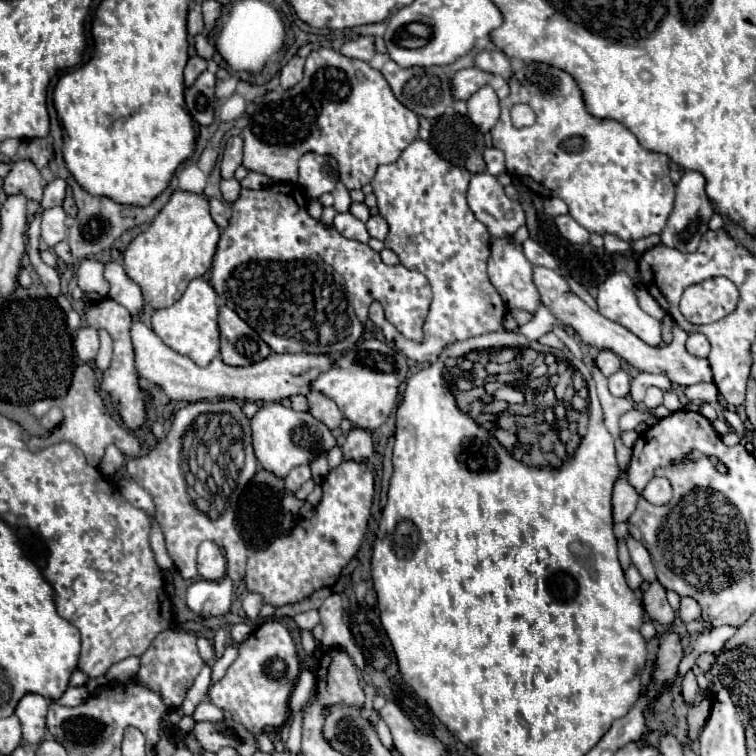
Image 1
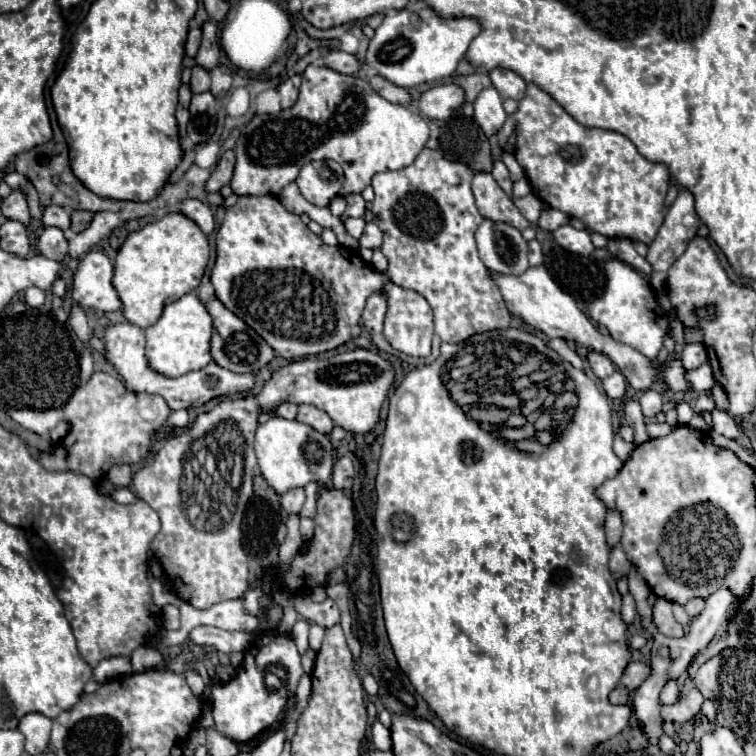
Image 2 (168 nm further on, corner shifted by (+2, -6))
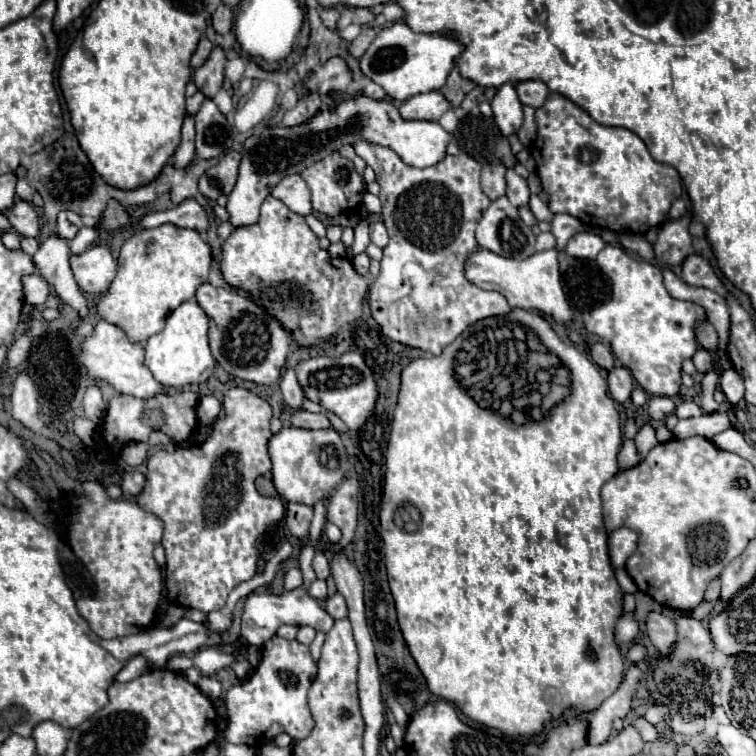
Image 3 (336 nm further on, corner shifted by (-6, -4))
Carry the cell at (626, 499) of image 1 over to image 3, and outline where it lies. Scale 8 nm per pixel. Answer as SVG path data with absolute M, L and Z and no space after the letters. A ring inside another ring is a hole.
M616 528L610 532L608 546L610 546L610 560L614 568L624 566L628 556L636 550L638 536L630 528Z

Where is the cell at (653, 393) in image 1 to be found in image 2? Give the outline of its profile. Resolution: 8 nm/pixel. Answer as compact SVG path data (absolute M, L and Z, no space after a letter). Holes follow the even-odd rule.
M644 390L644 392L640 392L638 402L640 402L642 414L644 414L646 418L654 418L654 416L662 410L662 406L664 406L662 396L660 396L656 390Z

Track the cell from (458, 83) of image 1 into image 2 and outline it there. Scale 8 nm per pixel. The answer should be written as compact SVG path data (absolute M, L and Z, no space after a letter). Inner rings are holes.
M440 84L440 86L434 86L434 88L426 90L426 92L422 92L414 106L418 108L420 114L424 114L428 118L446 120L462 104L464 104L462 88L458 88L454 84Z

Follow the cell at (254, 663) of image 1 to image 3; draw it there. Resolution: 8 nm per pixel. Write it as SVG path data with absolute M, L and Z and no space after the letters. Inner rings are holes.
M272 636L262 646L262 660L254 674L226 692L226 740L232 744L258 746L262 742L274 740L274 736L280 732L290 734L294 740L308 736L312 730L312 716L306 694L314 678L316 662L310 658L308 646L300 644L298 640Z

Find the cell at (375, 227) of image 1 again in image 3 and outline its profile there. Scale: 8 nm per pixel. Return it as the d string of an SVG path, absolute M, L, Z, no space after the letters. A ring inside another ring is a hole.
M374 222L370 226L370 240L380 248L384 248L388 244L388 232L386 232L384 222Z

